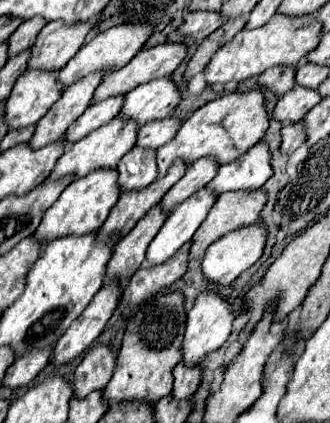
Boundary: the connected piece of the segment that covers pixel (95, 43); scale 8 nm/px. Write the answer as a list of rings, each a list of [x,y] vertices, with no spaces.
[[[122,23],[116,25],[104,33],[94,35],[88,43],[84,43],[84,47],[68,61],[66,67],[60,69],[58,79],[68,87],[72,83],[76,83],[80,77],[86,77],[94,71],[114,71],[120,69],[122,65],[126,65],[148,41],[148,37],[152,35],[152,27],[148,23]]]

